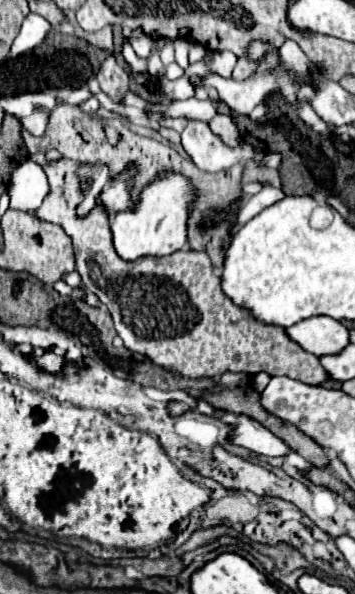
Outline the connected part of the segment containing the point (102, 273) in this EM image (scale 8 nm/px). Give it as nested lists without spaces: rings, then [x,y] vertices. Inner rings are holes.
[[[33,154],[31,160],[43,166],[51,184],[51,192],[35,216],[59,224],[73,238],[81,280],[87,290],[97,294],[107,306],[115,330],[129,350],[185,378],[219,378],[227,370],[245,372],[249,376],[259,372],[289,376],[313,386],[329,378],[319,358],[301,350],[281,326],[257,322],[249,310],[233,304],[223,294],[221,278],[213,272],[205,252],[187,248],[165,258],[141,258],[137,262],[121,260],[111,242],[107,214],[101,208],[93,208],[87,218],[77,218],[75,214],[75,206],[83,200],[79,180],[75,178],[77,162],[61,158],[55,164],[47,164],[43,154]]]

